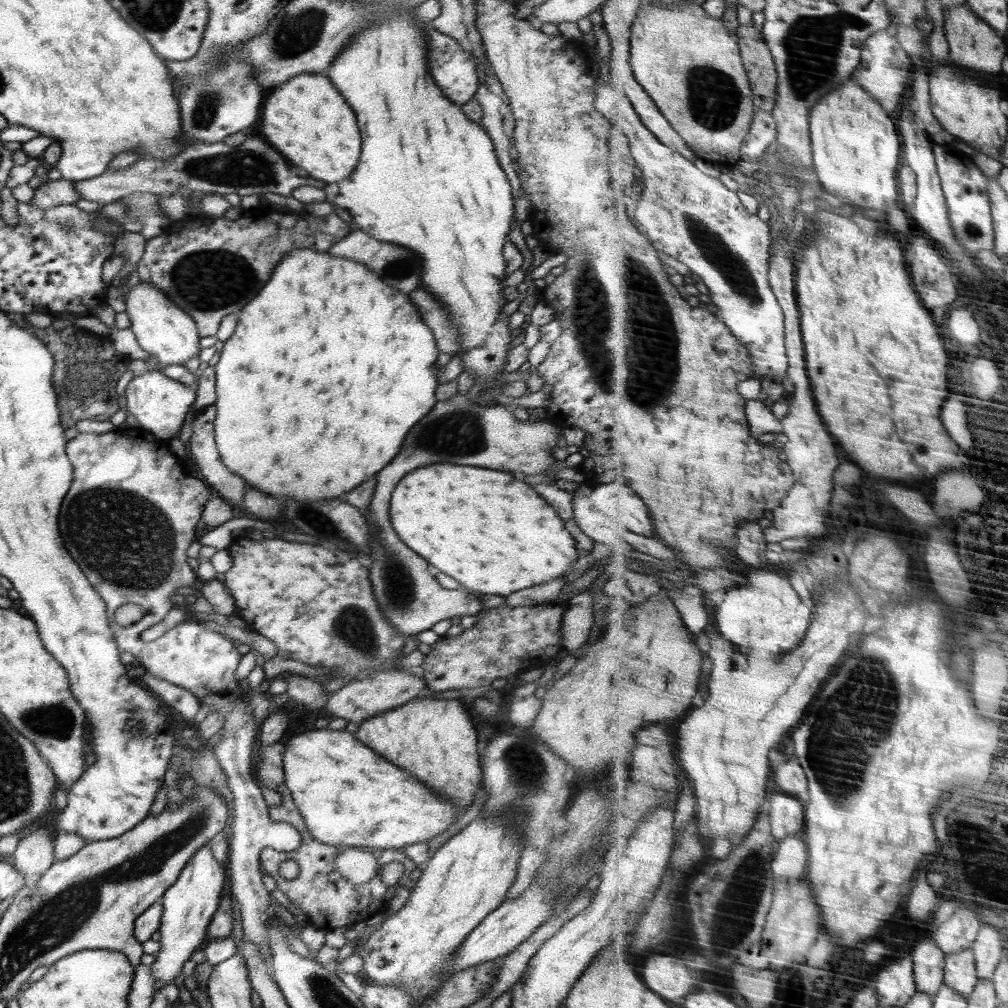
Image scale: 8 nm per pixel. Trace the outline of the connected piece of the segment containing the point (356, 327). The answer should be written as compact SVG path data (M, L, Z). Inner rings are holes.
M304 248L304 250L292 250L292 252L290 252L288 256L284 256L284 260L280 260L280 264L274 268L272 280L262 288L262 292L240 310L238 326L236 326L235 330L236 332L224 342L219 361L215 365L215 393L217 397L214 403L217 413L214 421L214 432L216 446L220 453L220 459L226 468L229 468L234 474L241 476L249 487L270 494L270 496L278 498L280 502L284 502L284 498L292 498L292 500L330 500L330 498L342 496L344 492L354 490L354 488L360 486L368 476L374 476L374 472L380 472L380 468L384 468L384 466L388 464L388 460L392 460L392 458L398 454L398 450L400 450L400 446L402 446L402 440L406 438L406 434L410 432L410 428L412 428L418 420L422 420L437 403L434 393L438 386L437 374L439 368L436 360L438 360L440 351L438 350L433 332L428 330L428 325L424 324L422 317L420 317L418 310L416 310L416 306L410 304L410 300L408 300L406 294L390 288L390 286L384 284L378 276L374 276L370 270L366 270L366 266L362 266L362 264L358 264L358 262L352 262L352 260L346 260L346 258L334 258L334 256L326 254L326 252L320 254L320 252L314 252L314 250L308 250L308 248Z

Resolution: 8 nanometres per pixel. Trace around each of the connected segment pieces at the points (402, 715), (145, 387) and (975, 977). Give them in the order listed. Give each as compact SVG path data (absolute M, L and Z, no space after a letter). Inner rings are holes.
M423 693L418 700L363 720L354 736L464 810L464 806L472 805L478 798L483 777L476 752L478 738L474 722L477 722L474 714L468 714L462 702L426 700Z
M150 369L150 371L134 377L128 383L125 390L127 411L136 417L142 429L153 434L156 438L169 442L179 436L182 424L186 420L186 414L194 404L196 388L196 384L186 386L168 378L160 371Z
M967 948L964 952L952 952L947 956L945 983L964 996L972 996L981 981L978 973L975 950Z

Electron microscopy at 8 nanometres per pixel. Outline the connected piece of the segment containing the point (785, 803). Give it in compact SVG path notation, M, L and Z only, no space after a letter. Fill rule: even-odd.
M778 789L772 795L771 823L773 835L781 842L804 830L806 806L785 791Z

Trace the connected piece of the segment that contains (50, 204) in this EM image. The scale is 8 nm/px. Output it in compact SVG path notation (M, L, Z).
M62 178L54 182L44 182L34 190L34 198L31 204L40 209L54 208L58 204L76 204L80 195L74 189L74 182Z

